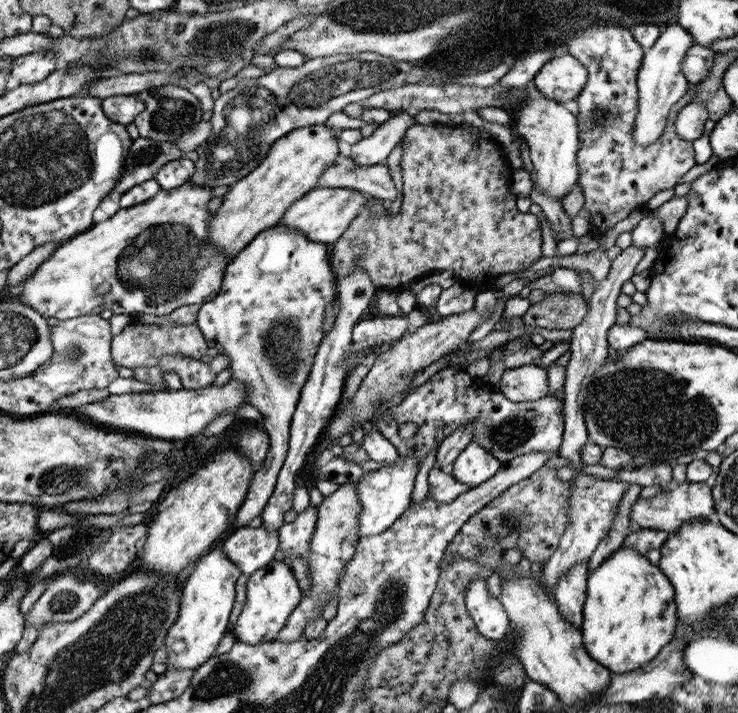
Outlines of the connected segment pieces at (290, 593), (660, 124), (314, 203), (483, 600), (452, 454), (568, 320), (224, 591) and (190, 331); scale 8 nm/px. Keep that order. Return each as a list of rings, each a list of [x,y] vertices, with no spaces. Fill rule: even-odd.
[[[272,559],[266,566],[253,572],[248,579],[246,602],[236,627],[232,630],[235,640],[251,645],[274,640],[302,599],[302,590],[294,578],[292,567],[286,561]]]
[[[674,23],[667,26],[665,32],[660,33],[652,48],[644,50],[637,76],[639,107],[633,132],[633,140],[638,147],[648,147],[660,140],[671,109],[687,94],[690,84],[682,73],[681,66],[688,49],[694,44],[694,37],[682,26]]]
[[[314,188],[288,207],[280,223],[300,230],[312,242],[321,242],[330,246],[360,215],[360,210],[365,208],[367,200],[364,193],[350,188]]]
[[[476,577],[466,589],[466,606],[480,635],[500,640],[509,636],[509,619],[498,597],[488,592],[487,577]]]
[[[473,424],[462,425],[440,442],[436,450],[436,467],[445,474],[452,472],[453,464],[458,455],[472,442],[474,436]]]
[[[560,291],[546,293],[544,299],[531,304],[524,313],[523,322],[534,328],[573,330],[588,316],[589,299],[582,293]]]
[[[216,548],[198,558],[184,583],[184,604],[180,609],[179,621],[167,634],[166,668],[196,669],[216,654],[220,640],[229,632],[230,614],[236,600],[236,584],[242,575],[238,565],[228,559],[222,548]]]
[[[138,318],[128,323],[119,335],[112,338],[112,358],[124,368],[134,371],[136,368],[158,367],[159,361],[167,355],[184,355],[199,360],[207,354],[209,347],[200,327],[195,323],[176,325],[168,322],[164,325],[142,323]]]

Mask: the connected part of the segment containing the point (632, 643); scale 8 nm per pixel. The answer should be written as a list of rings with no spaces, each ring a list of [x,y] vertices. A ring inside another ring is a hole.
[[[620,547],[607,559],[604,559],[604,562],[601,562],[600,566],[597,566],[596,569],[588,575],[586,596],[581,627],[584,648],[590,653],[592,659],[604,665],[610,672],[625,673],[644,666],[646,663],[650,662],[670,640],[673,640],[674,631],[679,622],[678,615],[676,615],[676,601],[674,601],[674,585],[672,585],[672,582],[668,580],[666,574],[660,570],[658,565],[651,564],[646,555],[636,551],[636,549],[632,549],[632,547]]]

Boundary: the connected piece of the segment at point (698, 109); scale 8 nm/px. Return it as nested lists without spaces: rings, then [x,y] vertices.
[[[689,101],[678,112],[675,121],[676,132],[679,138],[685,142],[694,143],[704,135],[706,120],[708,120],[708,110],[702,104],[698,104],[698,102]]]

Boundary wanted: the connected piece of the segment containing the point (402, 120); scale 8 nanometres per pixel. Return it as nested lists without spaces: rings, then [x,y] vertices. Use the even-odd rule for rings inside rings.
[[[404,111],[394,113],[392,118],[383,122],[368,138],[362,138],[350,148],[350,158],[360,166],[372,166],[386,162],[390,152],[399,144],[406,134],[406,130],[417,122],[415,114]]]

